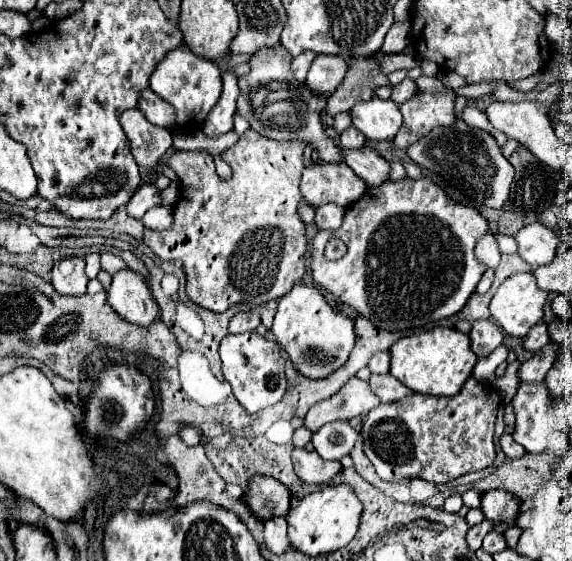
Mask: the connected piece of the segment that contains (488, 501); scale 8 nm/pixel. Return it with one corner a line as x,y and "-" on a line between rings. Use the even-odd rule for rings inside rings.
502,489
488,491
482,495
482,513
492,523
514,525
520,515
520,501

